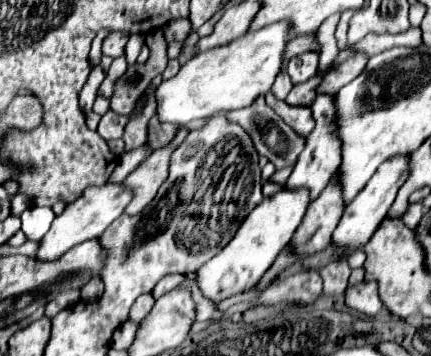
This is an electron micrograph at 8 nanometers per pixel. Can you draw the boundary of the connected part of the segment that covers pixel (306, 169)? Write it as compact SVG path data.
M319 94L311 106L313 118L317 122L317 126L313 128L313 132L305 138L305 150L301 152L295 170L287 182L289 188L309 188L311 190L311 198L317 198L319 192L329 184L329 180L333 178L333 174L337 172L339 164L341 164L341 140L337 138L337 108L335 108L335 96L331 94Z

